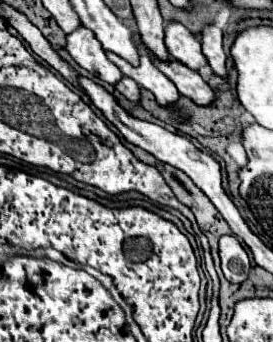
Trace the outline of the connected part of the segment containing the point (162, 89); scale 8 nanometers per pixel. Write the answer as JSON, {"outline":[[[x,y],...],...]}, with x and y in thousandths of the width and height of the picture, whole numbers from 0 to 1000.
{"outline":[[[388,149],[388,161],[418,190],[432,190],[432,202],[454,219],[484,225],[513,254],[557,266],[586,307],[623,307],[659,284],[637,243],[608,219],[593,219],[593,208],[549,178],[549,167],[535,155],[513,161],[513,190],[505,196],[476,196],[476,184],[462,184],[462,173],[418,161],[410,149]]]}

